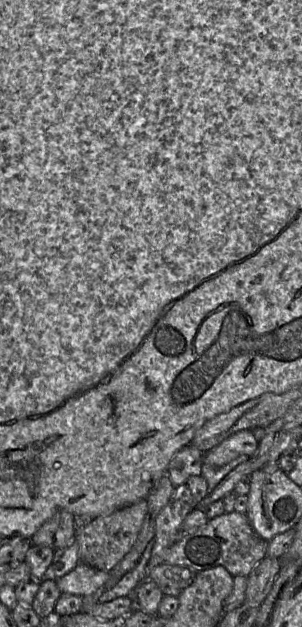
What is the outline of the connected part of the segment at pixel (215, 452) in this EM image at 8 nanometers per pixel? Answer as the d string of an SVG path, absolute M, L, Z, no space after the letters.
M249 429L232 434L218 445L204 453L203 462L214 466L223 466L240 455L251 457L255 454L259 442Z

